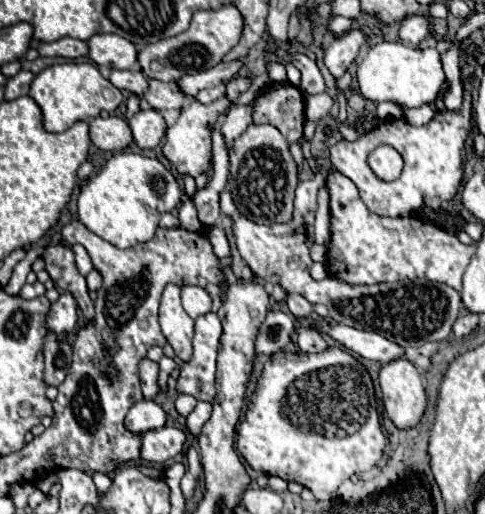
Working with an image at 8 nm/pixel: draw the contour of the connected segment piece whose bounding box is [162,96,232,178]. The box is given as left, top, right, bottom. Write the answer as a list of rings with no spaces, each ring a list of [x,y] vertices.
[[[224,96],[212,104],[200,104],[198,100],[194,100],[192,104],[184,106],[180,112],[180,118],[166,128],[166,142],[162,146],[162,154],[164,158],[184,176],[200,176],[200,174],[208,174],[210,172],[210,160],[212,160],[212,128],[216,126],[218,118],[222,114],[226,114],[230,110],[232,102]]]

